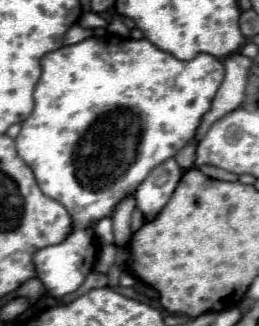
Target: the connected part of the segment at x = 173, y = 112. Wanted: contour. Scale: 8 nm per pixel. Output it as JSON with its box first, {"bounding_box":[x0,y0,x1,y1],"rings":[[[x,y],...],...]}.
{"bounding_box":[16,35,224,297],"rings":[[[104,35],[104,37],[90,37],[90,39],[84,39],[76,45],[68,45],[68,47],[60,47],[58,51],[52,51],[50,55],[46,55],[42,59],[42,75],[36,83],[36,89],[34,89],[34,109],[32,113],[22,121],[22,131],[20,135],[16,137],[16,149],[18,149],[18,155],[28,163],[28,167],[34,171],[36,175],[36,181],[38,185],[42,187],[42,191],[60,201],[72,215],[74,219],[74,231],[66,237],[66,241],[62,241],[60,245],[52,245],[52,247],[44,247],[40,251],[34,253],[34,265],[36,265],[36,273],[38,273],[38,279],[44,283],[46,291],[52,295],[52,297],[62,297],[62,295],[68,295],[68,293],[74,293],[86,279],[86,275],[92,271],[94,267],[94,261],[96,261],[96,247],[92,245],[92,231],[88,229],[90,221],[98,221],[102,217],[108,217],[110,211],[114,209],[114,205],[118,205],[128,193],[134,193],[136,187],[148,177],[148,173],[162,165],[164,161],[172,159],[192,137],[194,137],[194,131],[202,119],[202,115],[210,109],[210,103],[220,87],[220,81],[224,77],[224,65],[220,59],[212,57],[212,55],[206,55],[206,53],[200,53],[196,55],[194,59],[190,61],[180,61],[176,59],[174,55],[166,53],[166,51],[160,51],[156,45],[152,45],[150,41],[146,39],[122,39],[122,37],[116,37],[116,35]]]}

